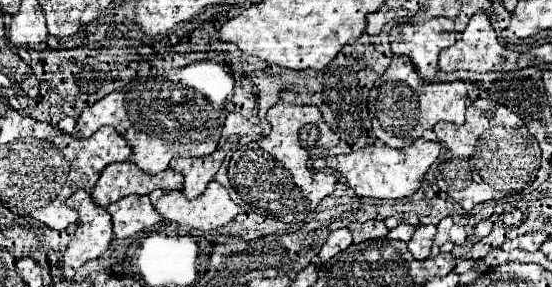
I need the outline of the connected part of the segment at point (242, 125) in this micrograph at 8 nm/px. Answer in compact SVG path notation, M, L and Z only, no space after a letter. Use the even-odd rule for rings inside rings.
M231 113L229 117L227 117L227 121L225 121L225 127L223 127L223 137L221 139L225 139L225 137L231 137L231 135L249 135L249 133L253 133L251 131L253 129L253 125L245 119L245 117L241 117L241 115L237 115L237 113Z

